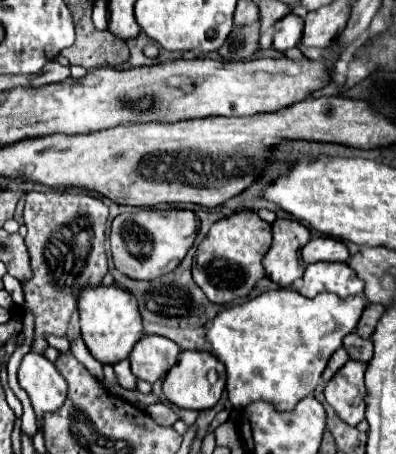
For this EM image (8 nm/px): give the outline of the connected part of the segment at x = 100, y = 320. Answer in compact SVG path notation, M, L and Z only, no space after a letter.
M100 285L100 287L88 287L88 291L80 293L78 303L80 313L80 329L82 339L90 353L100 361L114 365L120 359L126 359L134 347L134 343L144 335L142 331L142 317L136 305L136 299L132 293L124 291L120 285Z

